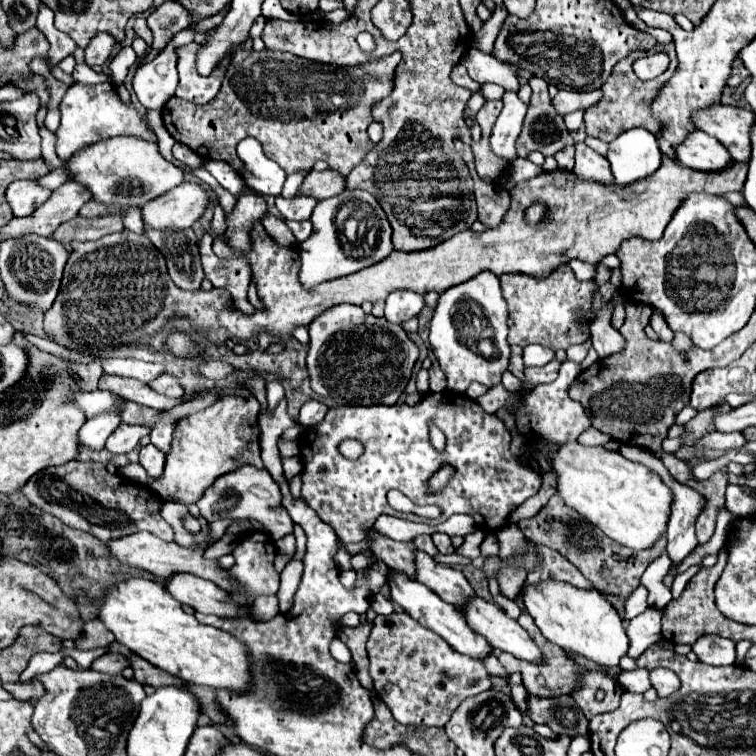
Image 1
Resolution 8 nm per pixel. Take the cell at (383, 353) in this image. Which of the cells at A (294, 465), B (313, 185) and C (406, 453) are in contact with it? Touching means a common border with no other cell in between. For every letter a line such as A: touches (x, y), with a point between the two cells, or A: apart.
A: apart
B: apart
C: touches (367, 405)

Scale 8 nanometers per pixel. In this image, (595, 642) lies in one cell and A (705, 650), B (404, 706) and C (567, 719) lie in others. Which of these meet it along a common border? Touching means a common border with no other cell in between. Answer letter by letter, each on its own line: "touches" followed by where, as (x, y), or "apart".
A: apart
B: apart
C: apart

